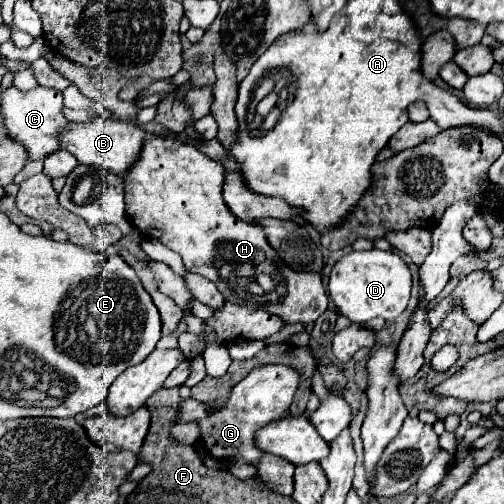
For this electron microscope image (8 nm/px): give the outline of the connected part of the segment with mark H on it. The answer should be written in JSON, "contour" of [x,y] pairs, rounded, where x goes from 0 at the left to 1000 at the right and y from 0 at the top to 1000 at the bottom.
{"contour":[[[296,270],[284,282],[272,321],[248,337],[248,405],[252,405],[252,437],[284,472],[312,472],[343,500],[359,504],[363,524],[375,540],[395,540],[403,552],[419,556],[450,599],[474,607],[514,607],[550,623],[565,635],[565,643],[585,639],[625,639],[653,603],[645,571],[637,563],[637,544],[629,540],[585,540],[569,532],[550,500],[534,488],[526,460],[514,444],[482,440],[454,421],[442,401],[442,357],[446,337],[442,325],[419,317],[411,306],[391,298],[387,290],[359,282],[351,270]]]}

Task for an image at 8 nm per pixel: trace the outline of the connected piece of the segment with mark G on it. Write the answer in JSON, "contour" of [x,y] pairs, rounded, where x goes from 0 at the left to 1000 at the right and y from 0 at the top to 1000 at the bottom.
{"contour":[[[518,726],[506,730],[486,754],[478,754],[454,782],[454,798],[438,806],[438,813],[415,821],[407,813],[407,806],[391,794],[367,794],[359,802],[355,837],[391,837],[399,849],[399,869],[395,877],[403,881],[403,889],[423,901],[427,909],[442,909],[454,913],[458,905],[470,909],[486,909],[494,921],[514,913],[514,905],[522,901],[510,885],[506,885],[506,857],[534,841],[538,833],[562,829],[569,825],[573,802],[581,794],[581,782],[589,774],[593,762],[593,742],[581,730],[569,726]]]}

